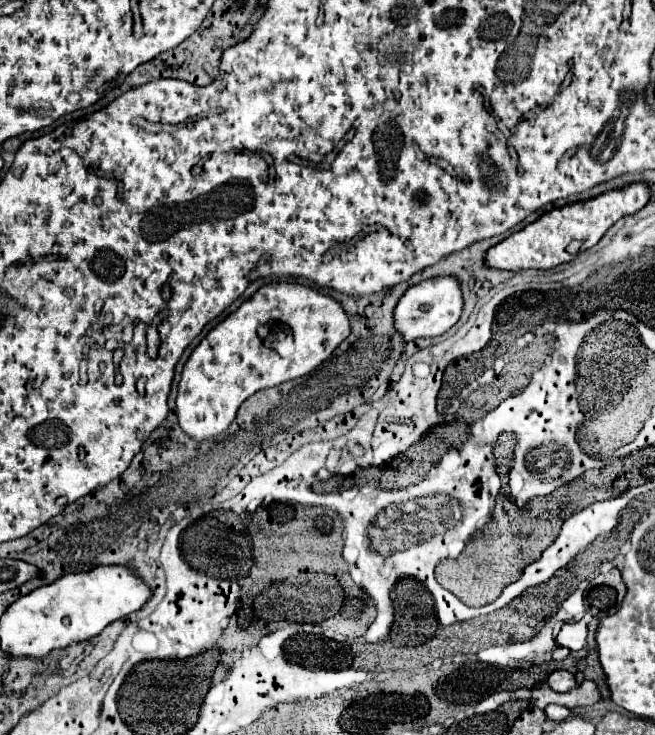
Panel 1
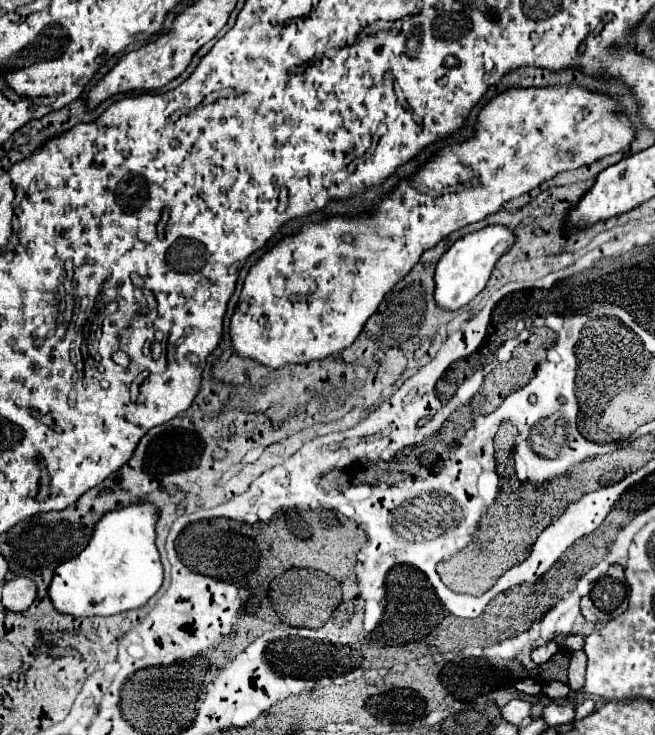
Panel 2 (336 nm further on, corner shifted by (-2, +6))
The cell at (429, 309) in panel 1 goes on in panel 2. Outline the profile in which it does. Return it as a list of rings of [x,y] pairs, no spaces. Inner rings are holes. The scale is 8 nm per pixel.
[[[488,225],[482,231],[474,231],[458,239],[438,261],[436,265],[436,289],[434,289],[434,301],[440,309],[446,311],[458,311],[464,305],[468,305],[488,283],[488,277],[498,261],[512,245],[512,231],[502,225]]]

